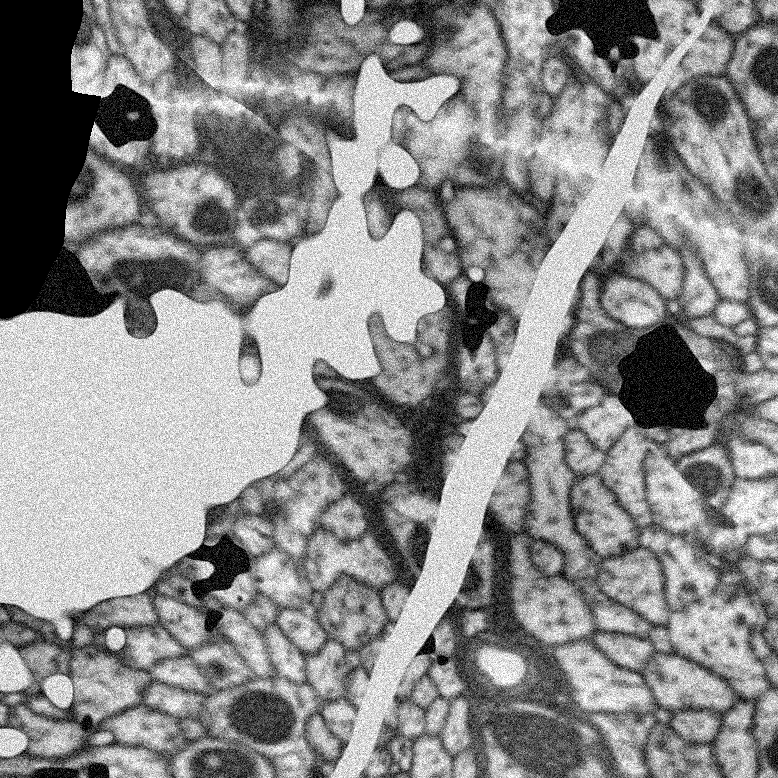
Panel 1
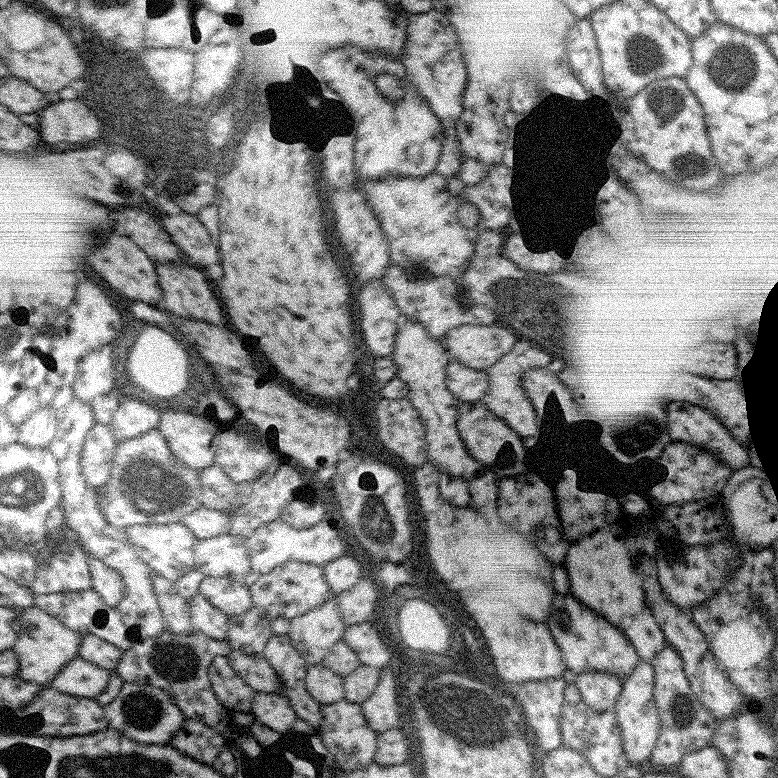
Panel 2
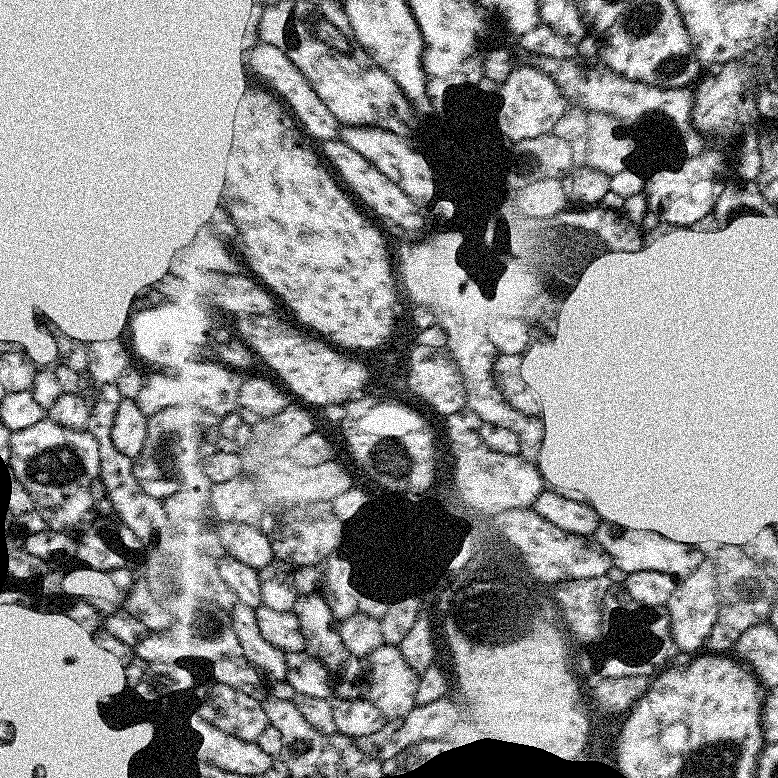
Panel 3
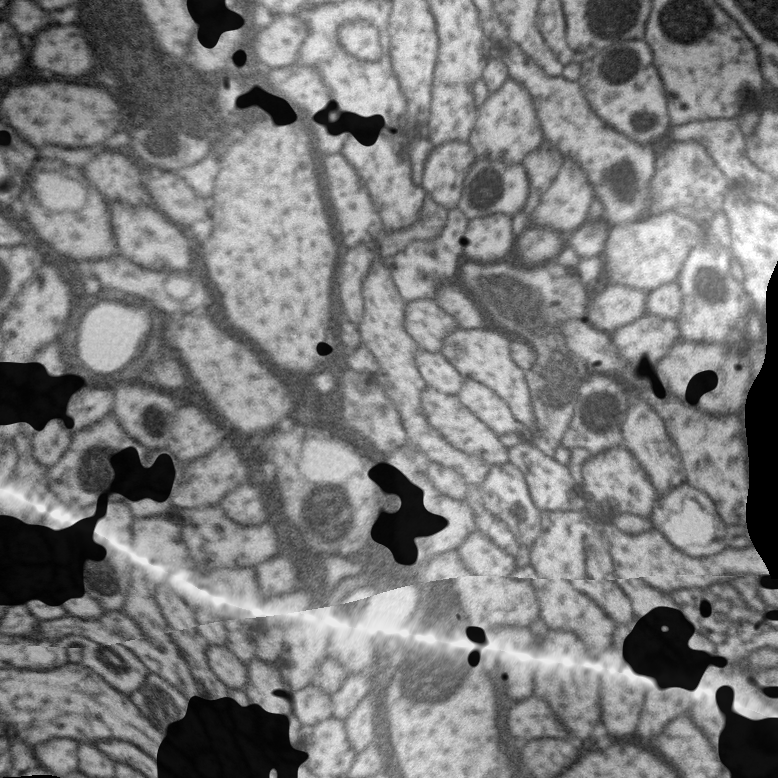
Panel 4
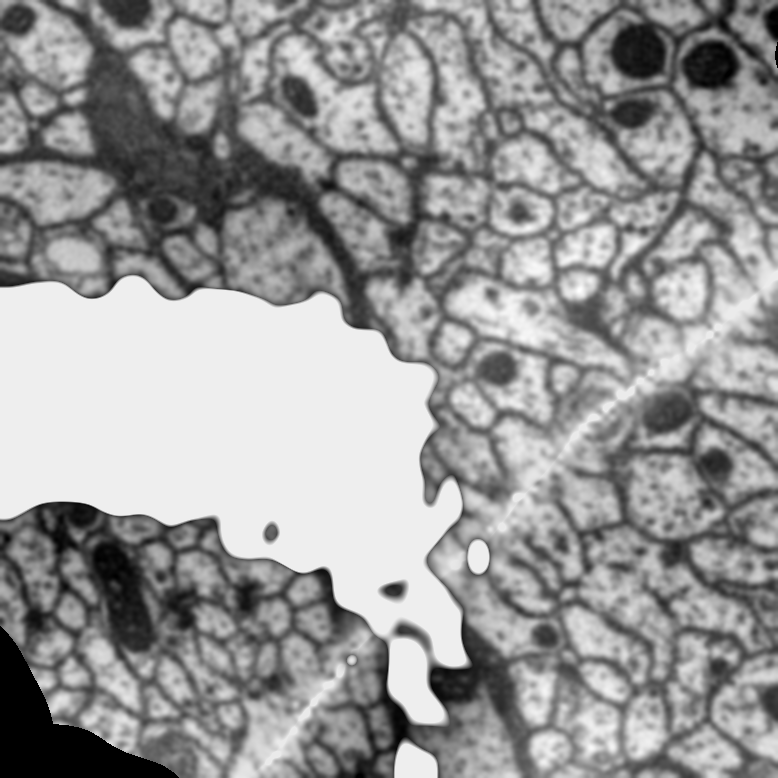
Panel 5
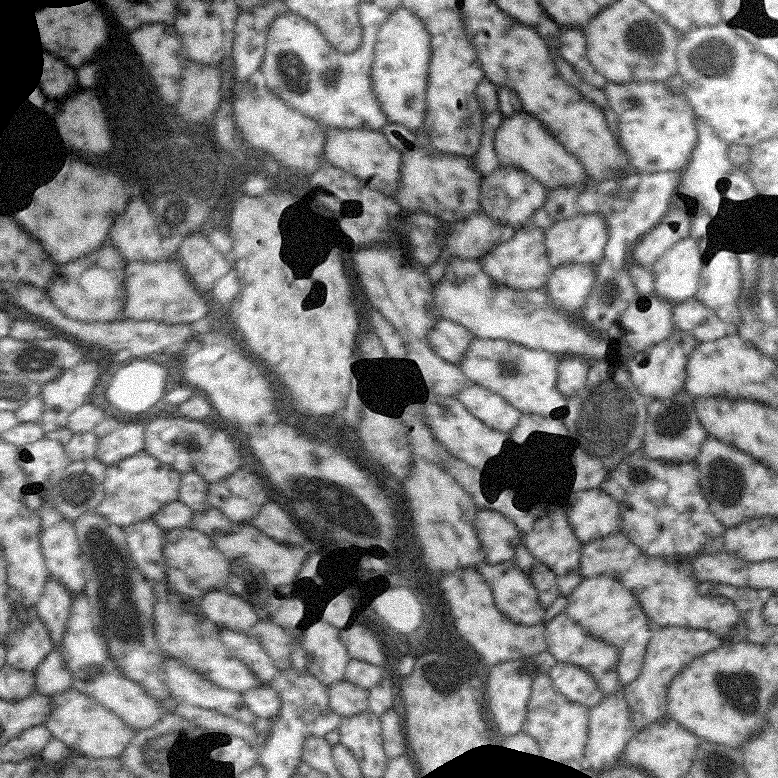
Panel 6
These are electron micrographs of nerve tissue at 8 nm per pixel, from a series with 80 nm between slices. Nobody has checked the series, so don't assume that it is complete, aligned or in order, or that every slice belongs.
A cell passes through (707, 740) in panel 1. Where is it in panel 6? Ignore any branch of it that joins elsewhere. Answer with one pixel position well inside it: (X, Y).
(575, 683)

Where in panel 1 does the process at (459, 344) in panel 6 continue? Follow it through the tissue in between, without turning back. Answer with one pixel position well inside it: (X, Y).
(607, 422)

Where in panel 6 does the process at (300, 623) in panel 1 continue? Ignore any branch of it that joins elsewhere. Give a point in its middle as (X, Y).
(231, 611)

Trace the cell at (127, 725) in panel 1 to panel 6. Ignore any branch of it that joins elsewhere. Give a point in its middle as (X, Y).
(10, 685)

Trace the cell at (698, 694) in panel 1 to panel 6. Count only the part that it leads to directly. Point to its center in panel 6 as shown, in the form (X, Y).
(565, 640)

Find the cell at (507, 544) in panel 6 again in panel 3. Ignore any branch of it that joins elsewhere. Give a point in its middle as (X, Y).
(501, 440)

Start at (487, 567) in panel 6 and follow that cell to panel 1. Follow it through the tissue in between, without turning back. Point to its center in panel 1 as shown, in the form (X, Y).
(630, 653)

